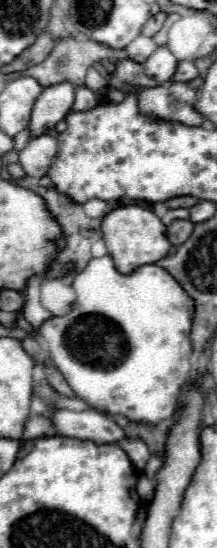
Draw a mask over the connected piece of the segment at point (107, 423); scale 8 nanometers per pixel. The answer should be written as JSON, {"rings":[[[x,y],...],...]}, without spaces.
{"rings":[[[56,409],[52,411],[50,421],[56,433],[62,437],[88,439],[94,443],[118,443],[120,439],[126,437],[122,427],[98,409],[86,409],[86,411]]]}

